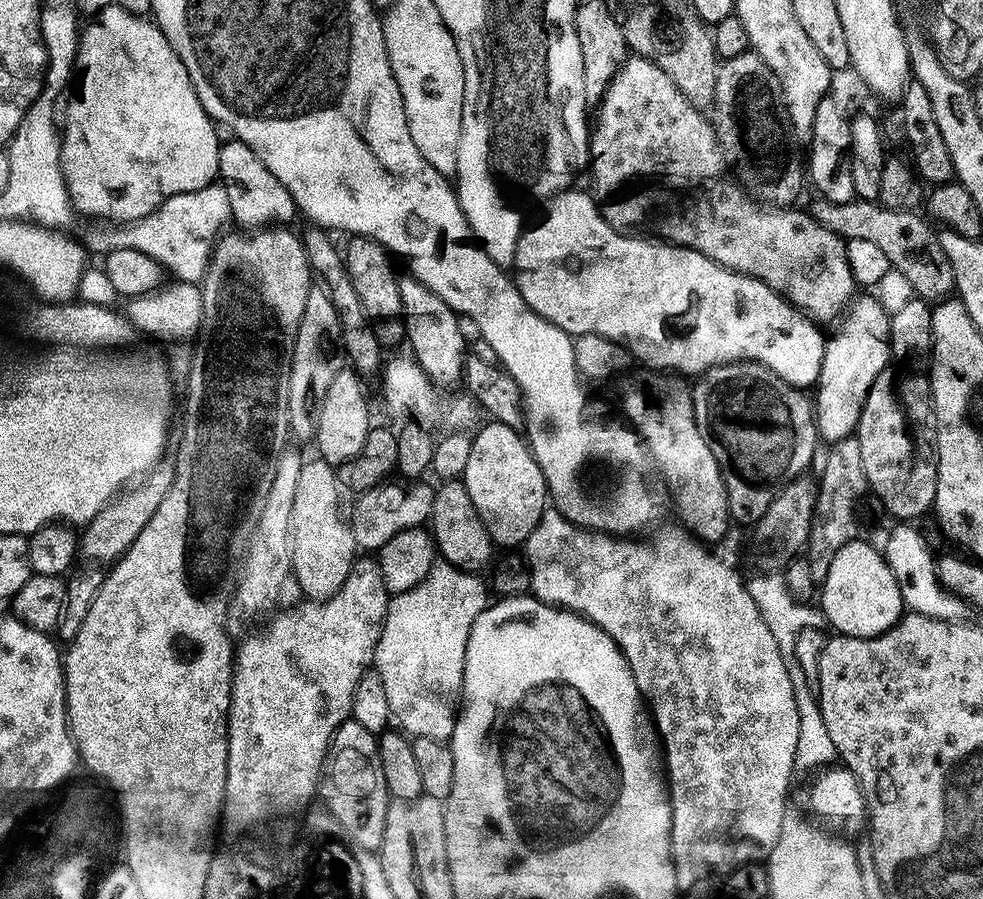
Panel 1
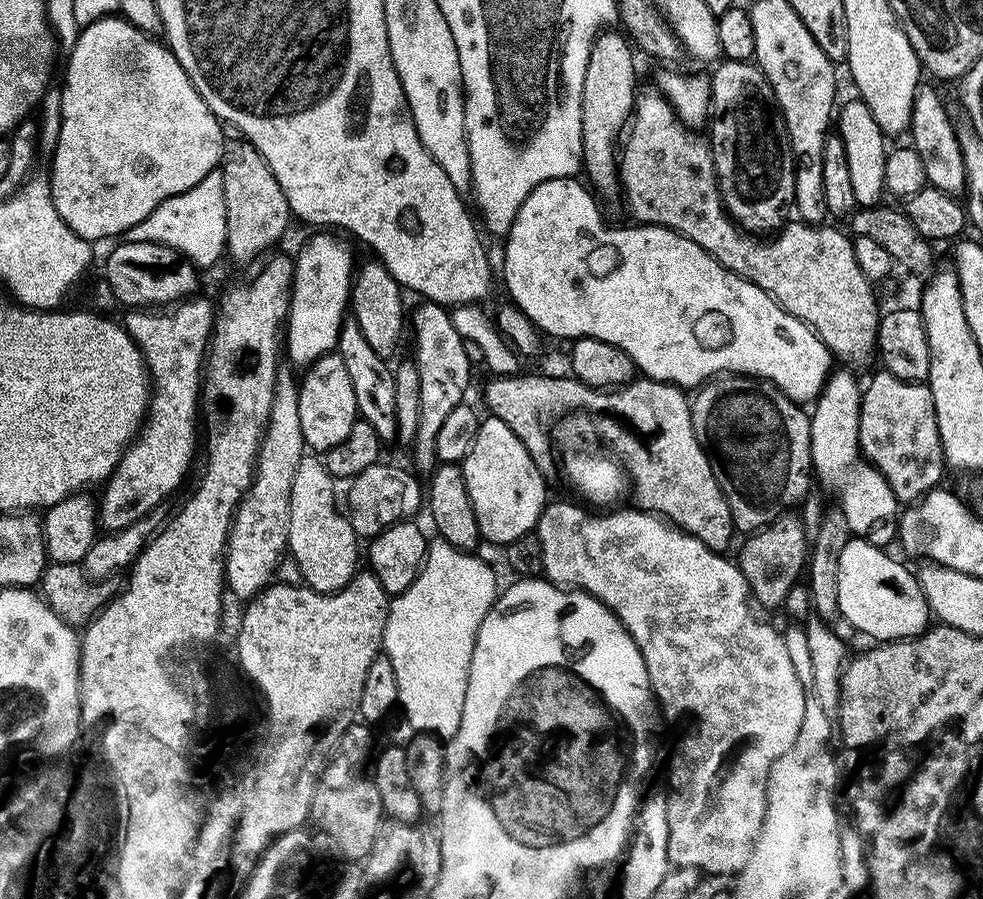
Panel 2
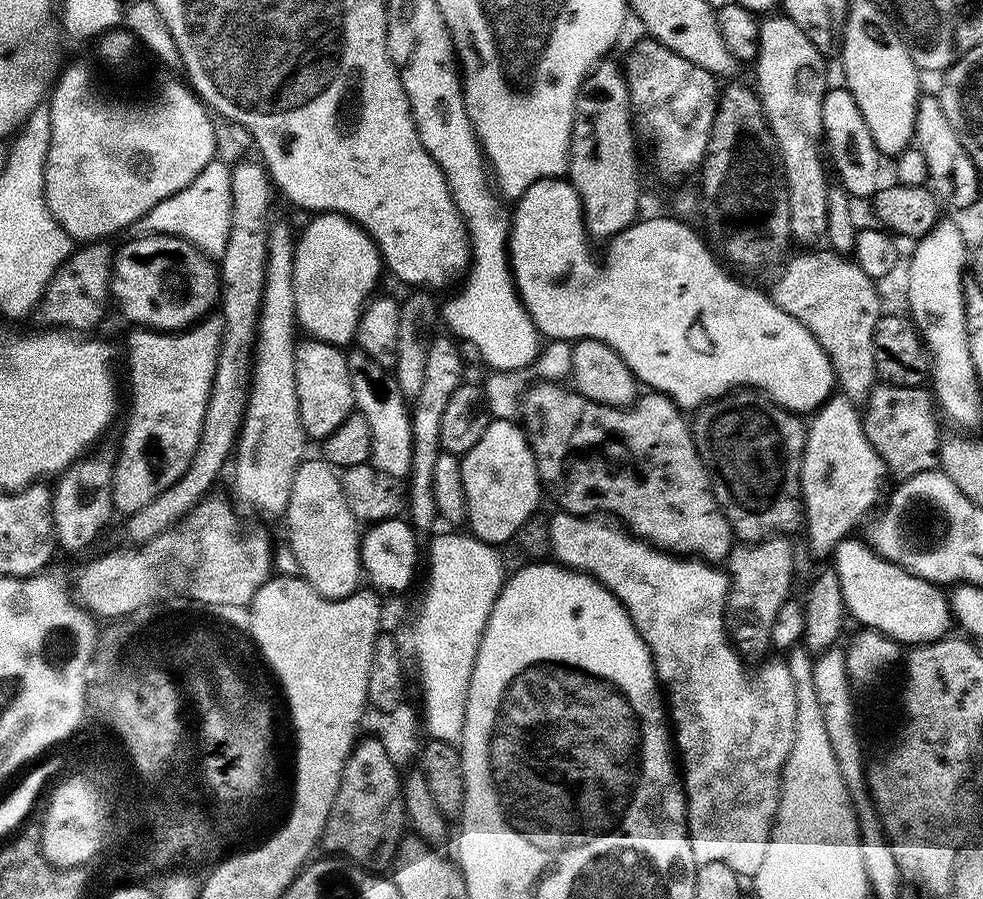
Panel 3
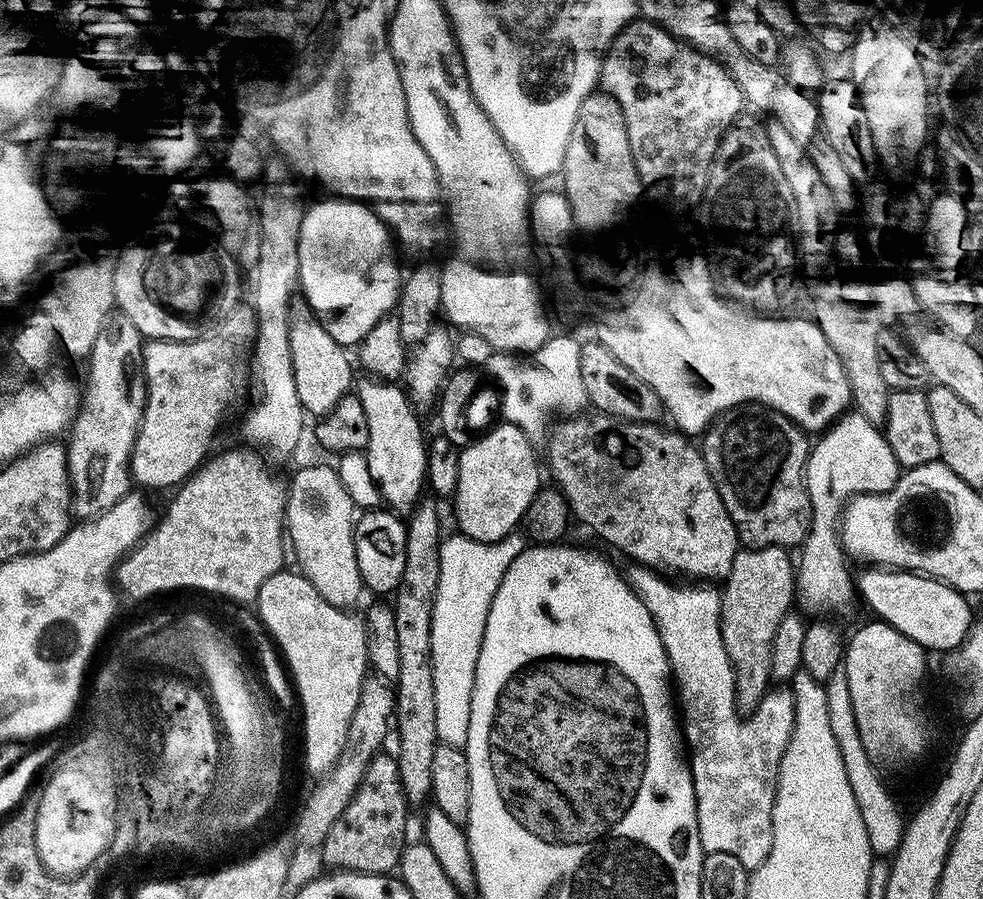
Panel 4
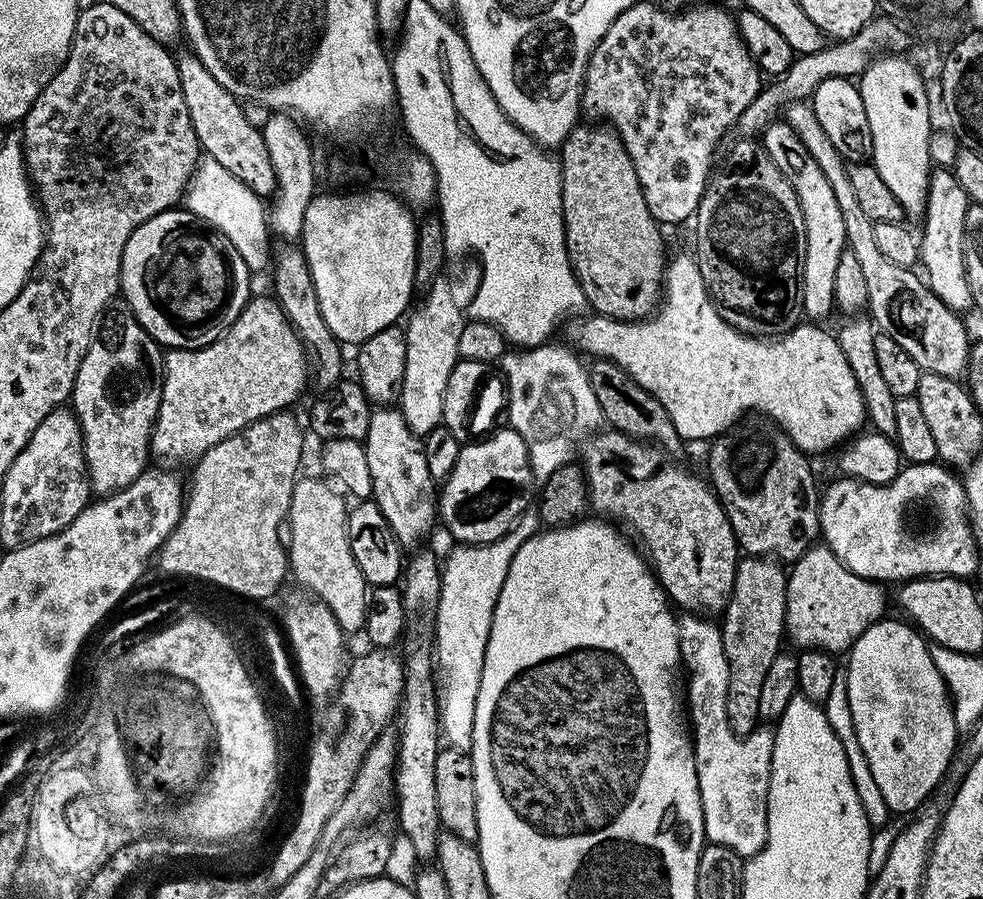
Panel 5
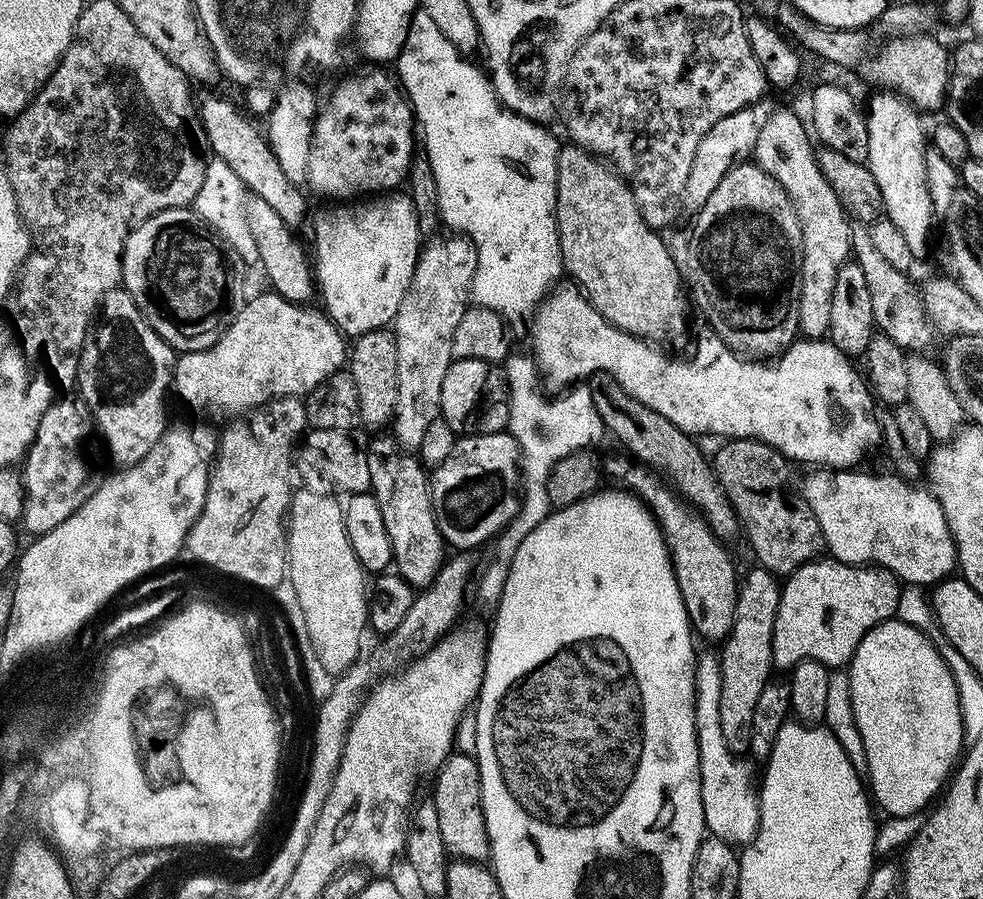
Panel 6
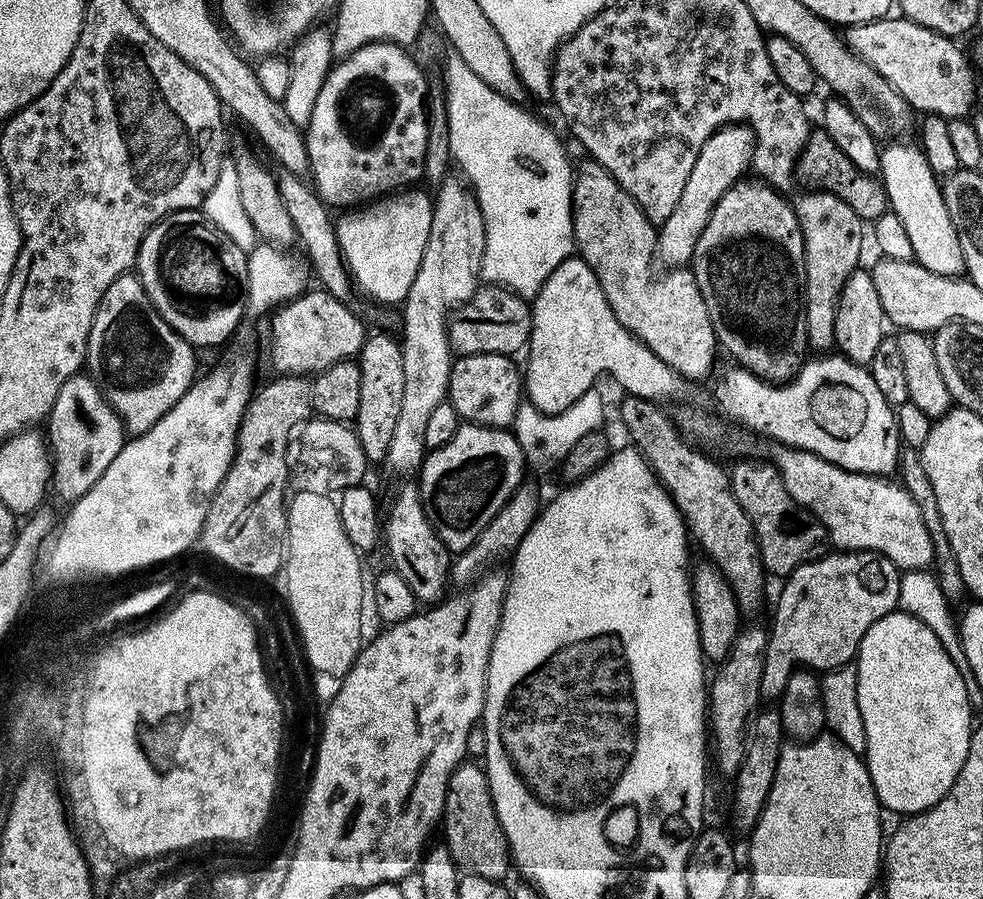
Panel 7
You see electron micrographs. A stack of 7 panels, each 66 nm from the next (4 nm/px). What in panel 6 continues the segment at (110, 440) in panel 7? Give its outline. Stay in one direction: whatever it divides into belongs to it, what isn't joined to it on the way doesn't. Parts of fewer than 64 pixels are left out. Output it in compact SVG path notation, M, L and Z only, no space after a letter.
M80 398L57 399L46 414L42 414L38 434L22 460L22 521L25 530L31 534L49 532L54 526L66 522L66 518L79 510L96 489L92 468L84 464L84 431L88 424L90 428L88 406Z

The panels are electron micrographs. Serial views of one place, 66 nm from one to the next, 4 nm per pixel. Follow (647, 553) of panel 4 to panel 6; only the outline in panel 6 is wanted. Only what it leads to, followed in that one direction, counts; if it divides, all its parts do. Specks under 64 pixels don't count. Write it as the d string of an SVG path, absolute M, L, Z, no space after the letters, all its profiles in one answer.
M612 456L603 461L605 473L613 476L617 485L623 486L634 496L639 496L651 510L652 517L660 524L660 532L672 555L672 569L686 606L688 623L693 633L704 640L722 642L730 634L738 606L738 572L732 556L727 552L725 541L718 539L710 530L704 517L681 498L655 471L644 464L624 456Z

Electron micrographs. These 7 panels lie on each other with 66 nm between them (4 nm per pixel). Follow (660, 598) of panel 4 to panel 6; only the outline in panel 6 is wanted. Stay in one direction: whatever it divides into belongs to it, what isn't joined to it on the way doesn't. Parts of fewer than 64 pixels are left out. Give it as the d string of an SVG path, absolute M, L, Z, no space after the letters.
M715 651L699 653L696 661L696 737L700 751L700 797L704 811L704 826L711 835L722 838L733 846L747 846L756 836L760 825L760 798L758 784L752 781L752 768L744 760L732 757L729 737L725 736L720 721L718 702L722 692L722 678L720 677L720 657Z

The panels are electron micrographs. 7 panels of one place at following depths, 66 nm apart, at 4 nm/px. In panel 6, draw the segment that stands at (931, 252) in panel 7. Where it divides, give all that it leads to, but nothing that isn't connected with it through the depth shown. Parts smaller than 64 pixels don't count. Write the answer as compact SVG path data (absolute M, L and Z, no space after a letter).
M880 90L872 102L866 106L866 119L868 121L868 159L866 161L868 169L874 174L874 178L878 182L878 188L884 198L884 207L887 219L894 222L894 226L898 226L898 230L902 230L902 234L906 234L906 242L909 243L912 252L917 258L923 257L923 252L928 248L928 235L932 232L932 216L934 217L934 209L932 207L932 198L928 193L928 183L926 182L926 162L924 156L930 151L929 145L924 145L924 124L920 121L921 113L915 104L905 100L898 92L891 90Z

